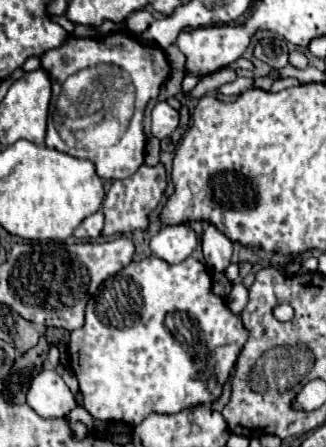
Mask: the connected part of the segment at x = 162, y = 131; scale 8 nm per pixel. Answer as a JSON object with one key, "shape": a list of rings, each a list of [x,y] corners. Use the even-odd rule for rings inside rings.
{"shape":[[[158,102],[152,108],[152,136],[166,138],[178,128],[178,112],[166,102]]]}

